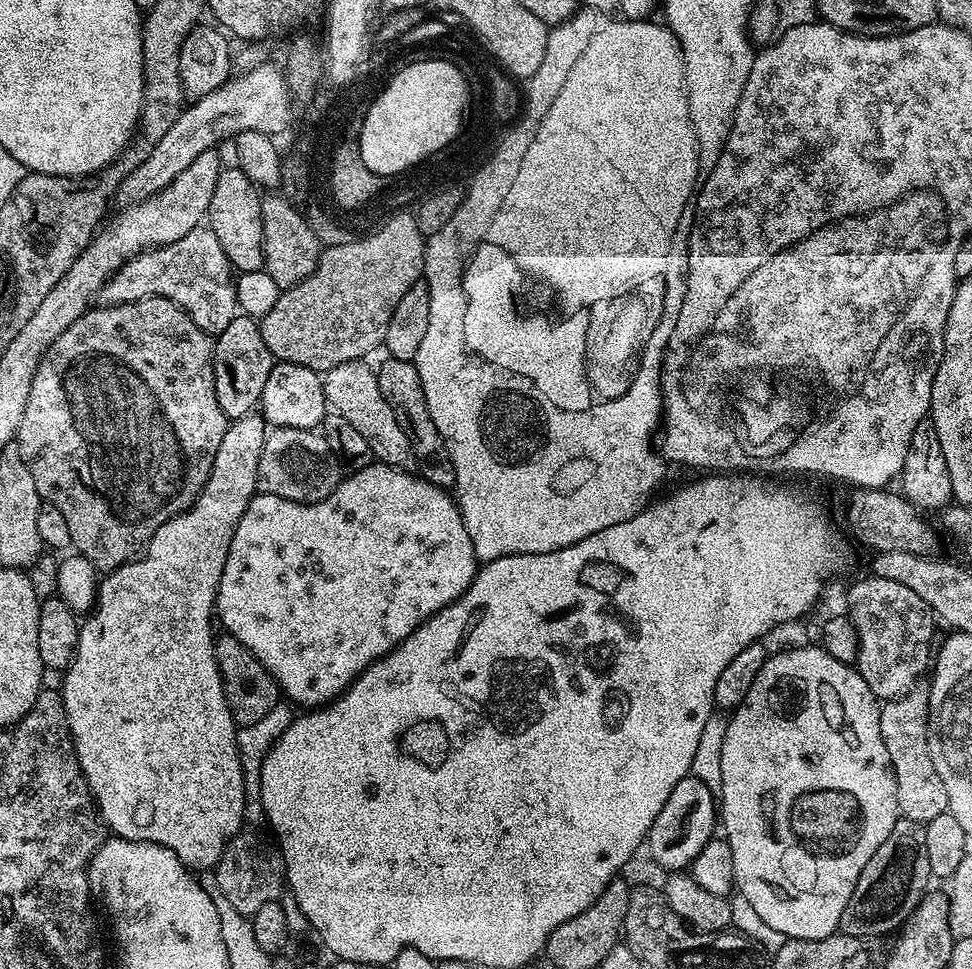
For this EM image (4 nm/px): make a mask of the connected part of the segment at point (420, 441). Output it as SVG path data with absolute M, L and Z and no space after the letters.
M384 358L376 368L376 377L378 390L382 390L382 398L386 398L390 410L394 410L394 418L398 418L398 426L406 430L406 438L410 438L410 446L418 461L419 475L434 486L445 490L451 489L456 482L454 462L446 450L446 442L442 434L438 434L438 426L434 426L434 418L430 418L430 406L426 406L422 378L418 378L415 363L411 360Z

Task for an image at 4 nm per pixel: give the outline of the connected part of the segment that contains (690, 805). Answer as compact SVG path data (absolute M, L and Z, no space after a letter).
M691 774L684 776L674 790L670 790L670 798L666 798L666 806L654 818L654 826L650 826L646 843L653 851L653 858L659 866L669 873L687 869L694 858L698 858L698 850L713 839L718 828L718 800L708 789L706 782Z

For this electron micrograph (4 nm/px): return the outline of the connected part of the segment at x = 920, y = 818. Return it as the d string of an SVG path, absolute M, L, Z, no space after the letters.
M917 686L906 694L887 701L880 710L880 733L890 754L890 766L898 786L898 806L905 820L926 825L930 818L948 811L946 787L934 770L928 743L928 694L929 689Z

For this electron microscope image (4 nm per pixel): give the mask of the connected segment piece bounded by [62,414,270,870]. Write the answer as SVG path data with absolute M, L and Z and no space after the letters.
M260 414L243 416L242 418L238 418L237 420L229 423L226 434L222 434L222 446L218 446L218 454L214 454L214 466L210 470L208 481L204 484L202 491L196 495L196 501L194 501L194 503L184 512L178 513L174 518L170 518L162 526L158 526L158 530L150 539L148 539L147 544L144 545L139 555L129 560L128 563L122 565L121 568L111 569L111 571L105 575L108 577L106 577L105 580L103 577L103 579L99 581L96 603L93 604L92 611L83 617L82 623L79 625L79 632L77 634L77 650L73 655L72 663L63 673L62 695L64 698L64 713L68 719L70 734L72 735L74 746L76 747L76 753L78 754L78 762L82 766L82 774L86 778L88 789L92 792L92 797L96 799L96 810L100 813L100 819L104 821L107 831L111 833L113 837L121 840L137 840L138 842L150 842L151 844L157 844L158 846L166 846L170 850L174 850L174 854L178 854L178 858L188 867L189 870L197 870L196 868L208 868L208 870L215 869L217 862L219 862L222 858L224 847L227 846L228 841L236 837L236 833L241 831L246 824L244 762L240 755L240 743L236 741L238 725L235 718L232 716L232 708L228 705L228 699L224 693L224 679L222 678L220 667L216 661L216 642L214 639L214 631L212 632L212 620L214 624L216 595L218 594L220 579L222 578L222 570L226 566L226 554L230 554L230 538L234 538L234 530L238 526L238 522L242 518L242 514L246 514L246 506L252 501L253 496L257 495L258 492L256 486L256 479L258 478L258 458L262 458L262 446L264 445L264 439L268 437L269 431L269 425L266 423L263 415Z

